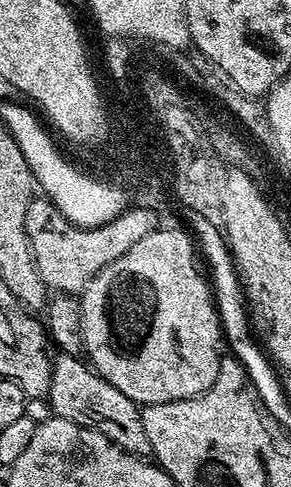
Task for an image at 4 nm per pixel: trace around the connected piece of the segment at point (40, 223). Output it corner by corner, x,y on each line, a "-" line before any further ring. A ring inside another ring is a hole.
46,198
31,200
25,216
25,234
28,236
36,270
46,287
55,294
82,293
83,289
89,286
89,282
93,282
93,278
97,278
97,274
101,274
101,270
105,270
105,266
109,266
109,262
117,262
117,258
121,258
121,254
126,254
136,242
141,242
141,238
145,238
145,234
154,232
157,227
156,213
154,211
151,213
147,208
135,207
128,207
127,211
122,212
117,218
113,218
113,222
109,222
105,226
78,228
73,226
73,222
69,222
69,218
65,218
65,214
61,214
61,210
57,210
57,206
52,200

